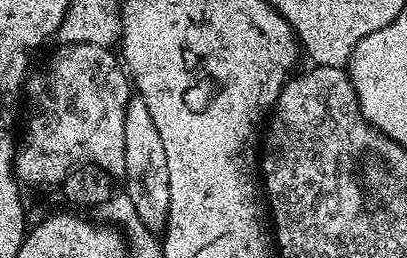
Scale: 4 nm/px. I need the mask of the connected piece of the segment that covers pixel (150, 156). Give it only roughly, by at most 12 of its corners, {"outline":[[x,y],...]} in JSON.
{"outline":[[147,102],[123,118],[123,191],[147,230],[169,221],[167,150]]}

